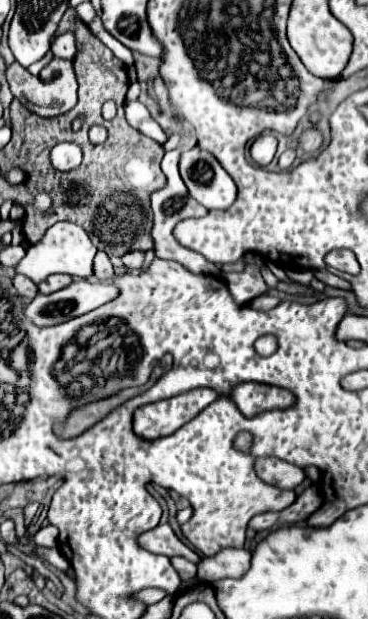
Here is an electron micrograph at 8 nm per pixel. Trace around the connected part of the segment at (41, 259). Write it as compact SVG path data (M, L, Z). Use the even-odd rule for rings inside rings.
M56 222L52 228L48 228L46 236L38 242L28 246L26 256L18 262L16 272L32 278L32 282L42 282L46 276L52 274L70 274L74 278L90 278L92 276L92 260L96 256L96 246L88 238L82 226L76 226L72 222Z

